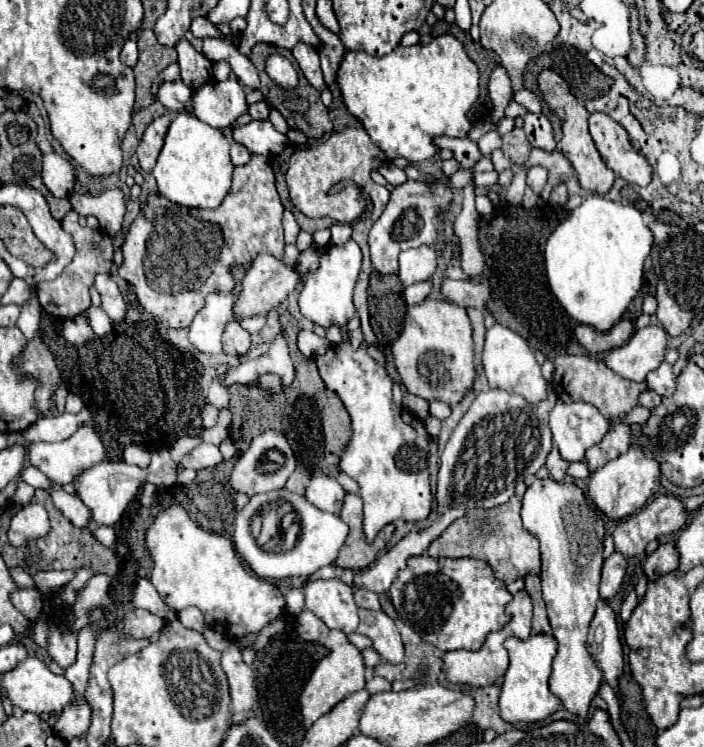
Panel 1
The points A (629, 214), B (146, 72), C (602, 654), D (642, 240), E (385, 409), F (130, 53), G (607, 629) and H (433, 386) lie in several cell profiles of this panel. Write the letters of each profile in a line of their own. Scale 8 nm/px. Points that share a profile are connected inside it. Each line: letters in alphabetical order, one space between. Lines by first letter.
A D
B
C G
E
F
H

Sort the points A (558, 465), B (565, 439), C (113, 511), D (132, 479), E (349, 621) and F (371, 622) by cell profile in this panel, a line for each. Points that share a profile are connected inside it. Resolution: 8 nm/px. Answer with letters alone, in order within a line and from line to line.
A
B
C D
E
F

